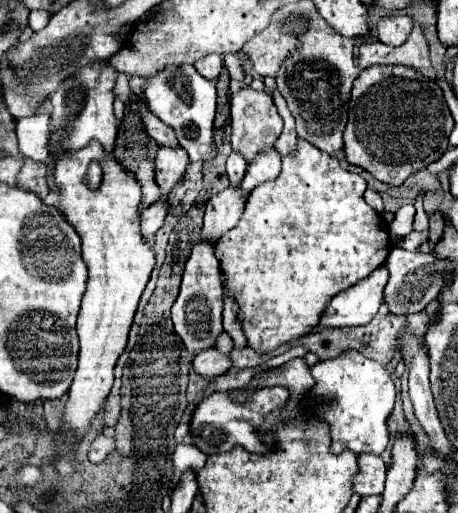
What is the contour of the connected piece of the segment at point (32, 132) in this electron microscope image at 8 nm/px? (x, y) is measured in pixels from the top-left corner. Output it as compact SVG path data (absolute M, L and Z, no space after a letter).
M36 113L17 120L16 135L20 152L38 163L45 163L52 153L49 133L48 113Z

